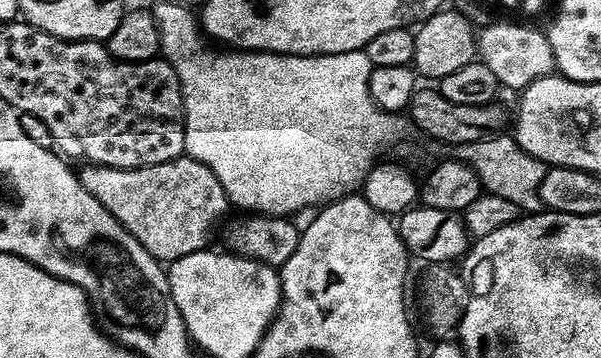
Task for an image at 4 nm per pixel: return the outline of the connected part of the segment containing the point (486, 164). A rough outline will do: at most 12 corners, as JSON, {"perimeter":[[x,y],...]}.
{"perimeter":[[509,133],[459,146],[485,193],[543,209],[548,167]]}

